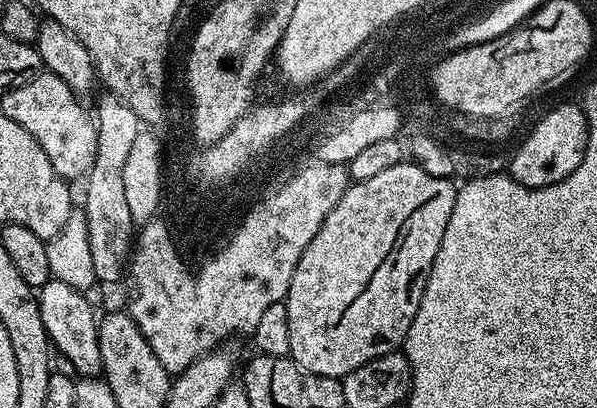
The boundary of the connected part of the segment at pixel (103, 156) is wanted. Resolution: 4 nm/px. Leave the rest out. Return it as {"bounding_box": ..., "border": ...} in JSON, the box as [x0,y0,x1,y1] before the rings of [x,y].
{"bounding_box":[85,94,141,285],"border":[[[102,94],[95,110],[97,125],[96,159],[89,168],[85,182],[85,224],[88,233],[88,249],[91,253],[91,263],[94,278],[105,285],[117,280],[124,274],[126,261],[132,252],[135,233],[135,218],[133,217],[125,189],[121,168],[127,159],[131,143],[140,130],[141,122],[137,114],[122,102],[117,95]]]}

